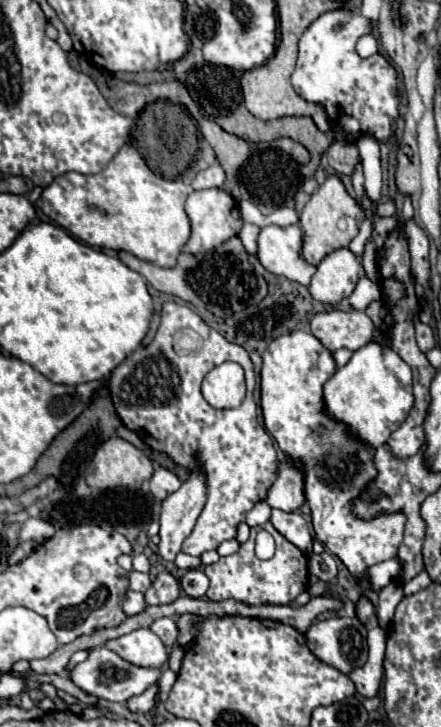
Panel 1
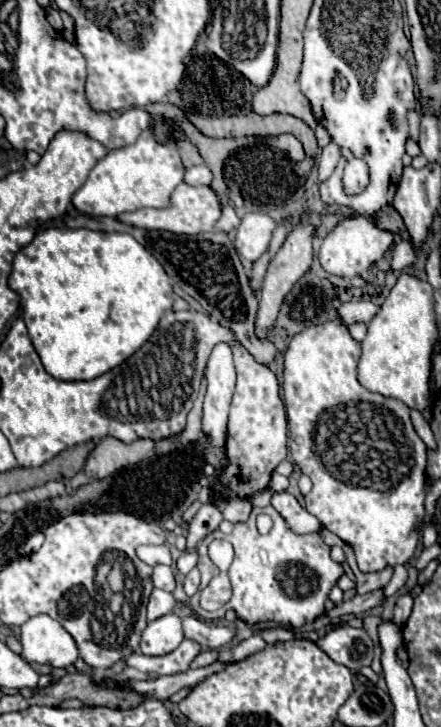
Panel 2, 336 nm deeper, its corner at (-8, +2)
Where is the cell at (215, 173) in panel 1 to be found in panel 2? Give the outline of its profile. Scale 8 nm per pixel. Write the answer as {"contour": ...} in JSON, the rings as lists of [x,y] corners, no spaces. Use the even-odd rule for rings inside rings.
{"contour":[[[197,165],[197,167],[189,167],[185,171],[185,183],[187,185],[211,185],[211,171],[205,165]]]}

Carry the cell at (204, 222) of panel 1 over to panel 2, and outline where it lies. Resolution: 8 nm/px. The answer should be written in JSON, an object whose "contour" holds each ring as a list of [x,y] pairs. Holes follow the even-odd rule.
{"contour":[[[181,183],[173,191],[173,197],[169,197],[169,201],[171,203],[165,209],[139,209],[133,213],[121,213],[117,215],[117,219],[121,223],[127,223],[139,229],[149,229],[149,231],[159,229],[159,231],[169,231],[177,235],[195,235],[203,231],[213,231],[215,221],[221,217],[221,205],[211,187],[191,187],[187,183]]]}

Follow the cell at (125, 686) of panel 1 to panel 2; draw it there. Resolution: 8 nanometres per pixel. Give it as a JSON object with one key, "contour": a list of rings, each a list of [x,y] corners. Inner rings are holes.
{"contour":[[[187,637],[181,641],[181,645],[163,657],[149,657],[149,655],[139,655],[133,653],[127,657],[127,665],[135,667],[147,675],[173,675],[173,673],[183,673],[191,667],[191,661],[201,653],[201,645],[197,641],[189,641]]]}

